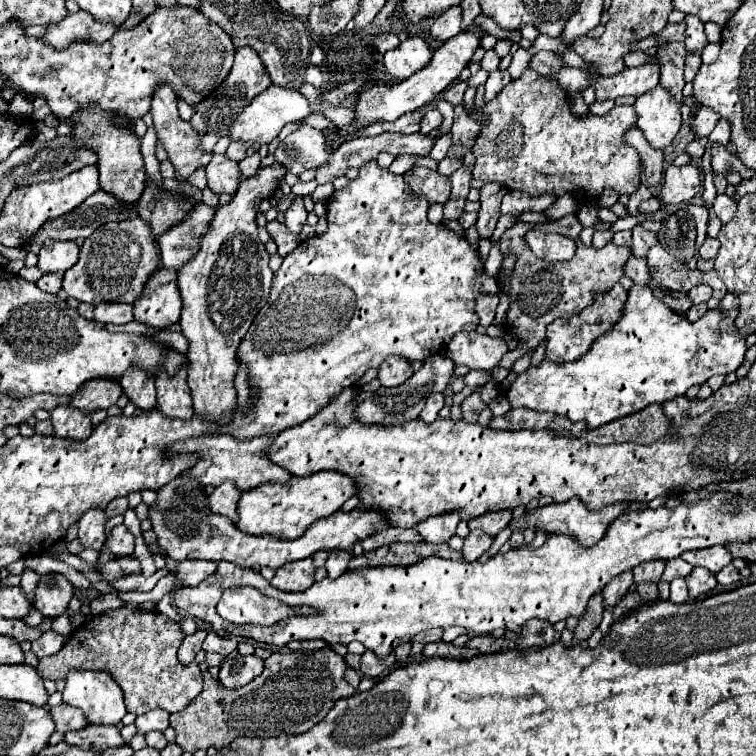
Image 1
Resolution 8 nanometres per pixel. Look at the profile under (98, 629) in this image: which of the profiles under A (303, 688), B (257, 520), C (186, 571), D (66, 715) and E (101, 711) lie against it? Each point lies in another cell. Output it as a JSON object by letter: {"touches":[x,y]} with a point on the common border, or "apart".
{"A":{"touches":[194,697]},"B":"apart","C":"apart","D":"apart","E":{"touches":[111,679]}}

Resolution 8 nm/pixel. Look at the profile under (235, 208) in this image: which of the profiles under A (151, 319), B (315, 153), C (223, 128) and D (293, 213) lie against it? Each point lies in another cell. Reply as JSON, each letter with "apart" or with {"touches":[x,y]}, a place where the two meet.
{"A":{"touches":[180,295]},"B":{"touches":[284,164]},"C":"apart","D":"apart"}

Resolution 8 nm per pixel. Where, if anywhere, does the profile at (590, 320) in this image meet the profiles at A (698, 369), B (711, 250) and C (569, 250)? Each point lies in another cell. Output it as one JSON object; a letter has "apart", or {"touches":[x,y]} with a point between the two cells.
{"A":{"touches":[594,339]},"B":"apart","C":"apart"}

